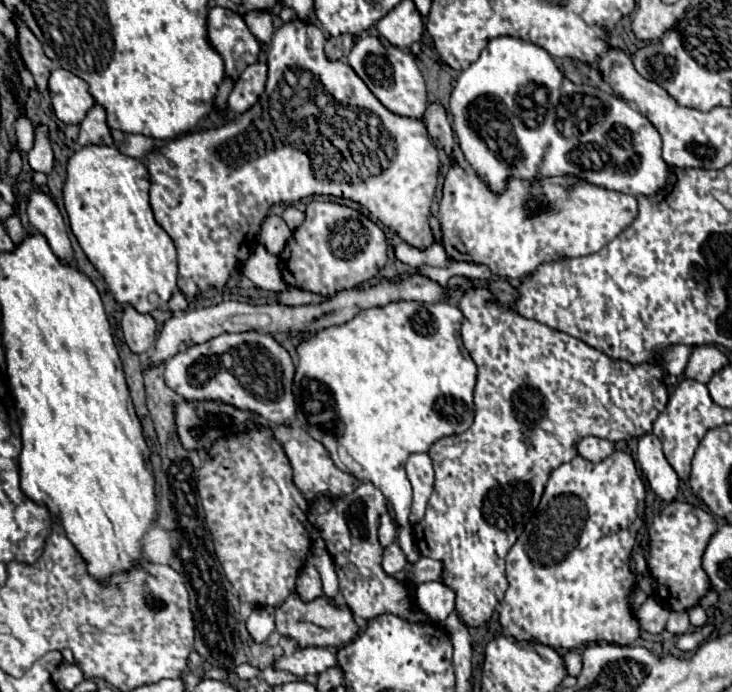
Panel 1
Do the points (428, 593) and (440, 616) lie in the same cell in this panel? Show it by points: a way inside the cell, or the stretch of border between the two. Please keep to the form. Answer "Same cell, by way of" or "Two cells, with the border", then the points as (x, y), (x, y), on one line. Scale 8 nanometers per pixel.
Same cell, by way of (429, 609)

